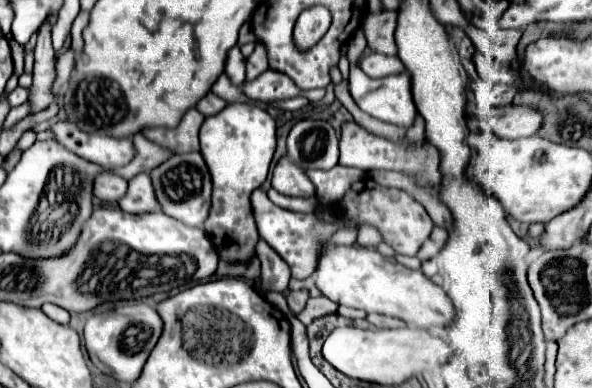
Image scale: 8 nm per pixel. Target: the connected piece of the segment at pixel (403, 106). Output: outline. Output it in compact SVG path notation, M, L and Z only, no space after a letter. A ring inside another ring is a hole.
M351 70L349 92L363 112L367 112L383 122L391 122L391 124L401 126L401 128L411 128L415 114L417 114L417 108L413 106L413 94L409 94L409 74L401 72L395 76L389 74L385 78L369 78L361 70Z

